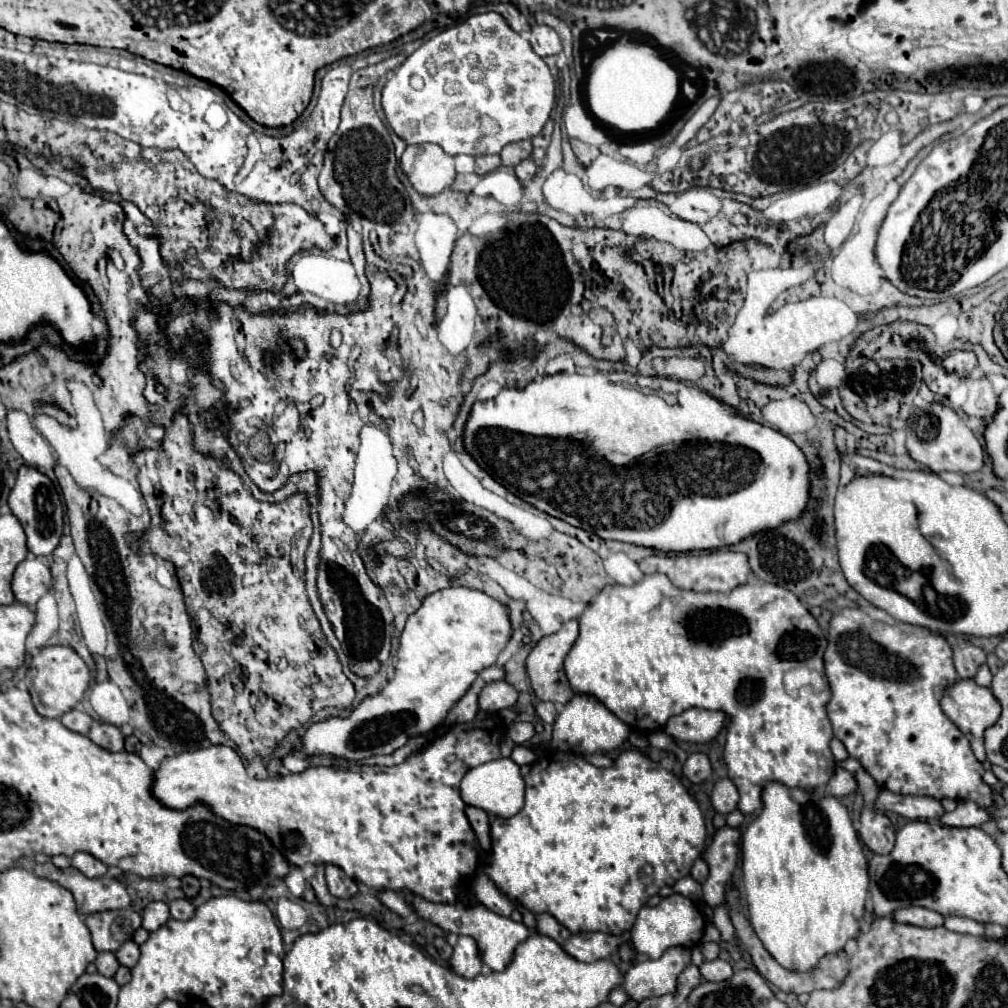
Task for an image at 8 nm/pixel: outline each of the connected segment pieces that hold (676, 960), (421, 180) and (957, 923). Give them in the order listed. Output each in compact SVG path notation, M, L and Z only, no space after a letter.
M671 947L659 959L647 959L633 965L625 973L623 989L635 1001L673 993L679 973L691 963L691 953L685 947Z
M435 143L409 145L401 157L401 169L421 195L437 195L455 181L453 157Z
M945 917L943 925L955 933L969 933L969 935L979 935L979 937L985 933L985 925L971 921L967 917Z

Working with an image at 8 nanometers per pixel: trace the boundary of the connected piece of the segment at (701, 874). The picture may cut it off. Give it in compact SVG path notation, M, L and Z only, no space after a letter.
M699 857L699 859L693 863L693 867L691 867L691 877L693 877L697 883L705 883L707 875L709 875L709 867L707 867L707 863Z

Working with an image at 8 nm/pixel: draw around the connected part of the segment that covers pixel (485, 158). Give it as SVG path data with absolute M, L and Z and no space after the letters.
M481 155L475 159L475 173L477 175L485 175L493 169L497 169L501 165L501 157L499 155Z

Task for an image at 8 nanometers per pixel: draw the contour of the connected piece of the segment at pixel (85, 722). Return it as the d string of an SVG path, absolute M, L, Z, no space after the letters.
M73 709L73 711L69 711L69 713L65 713L65 715L61 717L61 723L63 723L67 729L71 729L71 731L77 731L77 733L81 733L81 735L87 735L87 729L91 729L93 719L91 719L85 711Z

